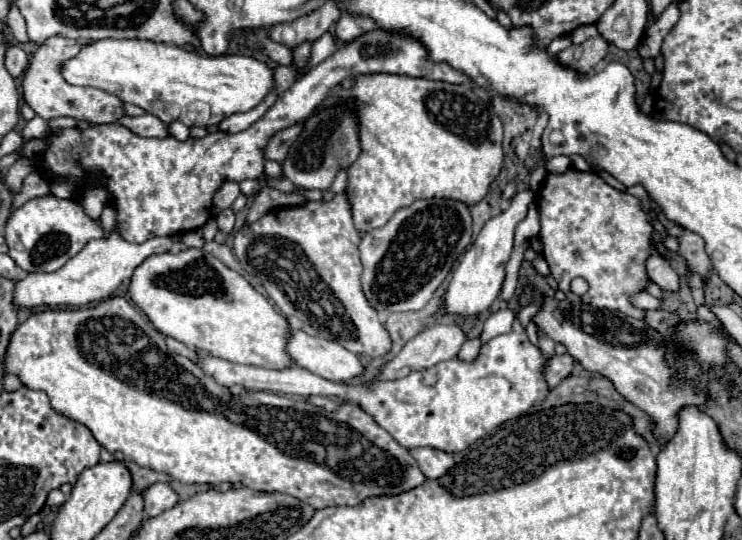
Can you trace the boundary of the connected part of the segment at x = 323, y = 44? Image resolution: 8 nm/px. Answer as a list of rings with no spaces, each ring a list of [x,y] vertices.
[[[327,31],[325,35],[321,35],[321,39],[317,39],[313,43],[313,51],[311,51],[311,59],[309,59],[309,65],[305,69],[299,69],[299,71],[309,71],[311,67],[319,65],[321,61],[325,61],[329,55],[333,55],[333,51],[337,51],[337,43],[335,43],[335,37]]]

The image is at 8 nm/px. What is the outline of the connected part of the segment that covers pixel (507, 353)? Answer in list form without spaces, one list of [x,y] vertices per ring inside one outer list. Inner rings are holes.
[[[519,321],[513,323],[511,333],[493,337],[487,345],[483,345],[479,357],[473,363],[463,363],[455,357],[431,367],[429,371],[415,371],[405,379],[389,383],[379,381],[371,385],[349,385],[323,379],[297,365],[283,369],[265,369],[255,365],[229,363],[225,359],[215,359],[209,355],[203,355],[199,359],[199,367],[207,375],[213,375],[217,383],[225,387],[241,385],[253,391],[273,391],[301,397],[339,397],[345,403],[355,403],[357,407],[361,407],[403,447],[433,447],[445,453],[459,453],[467,449],[477,439],[491,435],[501,423],[521,417],[533,405],[541,403],[549,393],[549,387],[541,375],[543,365],[545,359],[541,357],[539,347],[529,343],[527,333],[519,325]],[[423,373],[435,373],[435,383],[425,385]]]

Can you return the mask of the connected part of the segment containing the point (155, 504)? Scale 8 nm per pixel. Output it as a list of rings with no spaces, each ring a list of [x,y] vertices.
[[[155,483],[145,491],[145,515],[159,515],[177,501],[179,495],[169,483]]]

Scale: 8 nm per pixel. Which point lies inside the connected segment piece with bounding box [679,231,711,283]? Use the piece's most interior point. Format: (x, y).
(692, 247)

